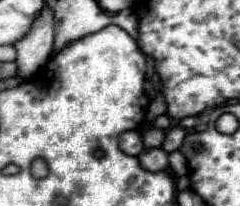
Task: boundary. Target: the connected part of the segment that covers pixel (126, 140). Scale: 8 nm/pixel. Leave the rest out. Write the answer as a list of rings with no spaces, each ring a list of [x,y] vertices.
[[[127,131],[121,135],[121,141],[119,141],[119,149],[123,149],[123,153],[127,155],[133,155],[137,157],[141,151],[143,151],[143,141],[141,141],[141,135],[137,131]]]

